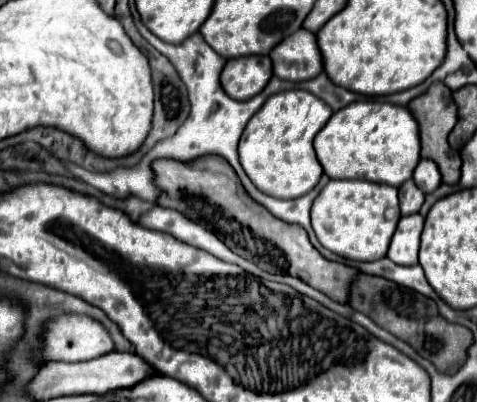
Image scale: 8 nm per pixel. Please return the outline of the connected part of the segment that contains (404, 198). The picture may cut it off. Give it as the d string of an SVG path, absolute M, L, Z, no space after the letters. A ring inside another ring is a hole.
M408 179L406 183L402 183L398 187L398 195L400 195L400 211L402 211L402 215L418 213L418 209L424 203L424 193L414 185L412 179Z

